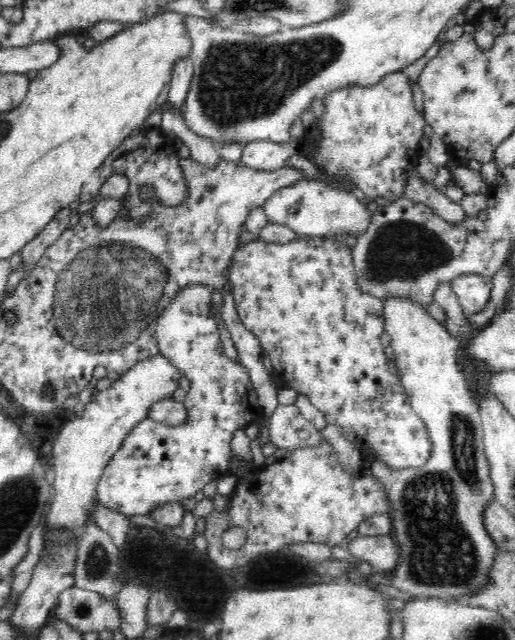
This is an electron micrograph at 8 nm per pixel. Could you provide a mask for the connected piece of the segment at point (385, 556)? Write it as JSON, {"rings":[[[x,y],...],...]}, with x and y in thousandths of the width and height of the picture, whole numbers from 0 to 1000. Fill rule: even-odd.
{"rings":[[[757,831],[742,838],[693,836],[668,853],[680,866],[693,867],[726,889],[750,897],[773,881],[777,872],[777,858]]]}

